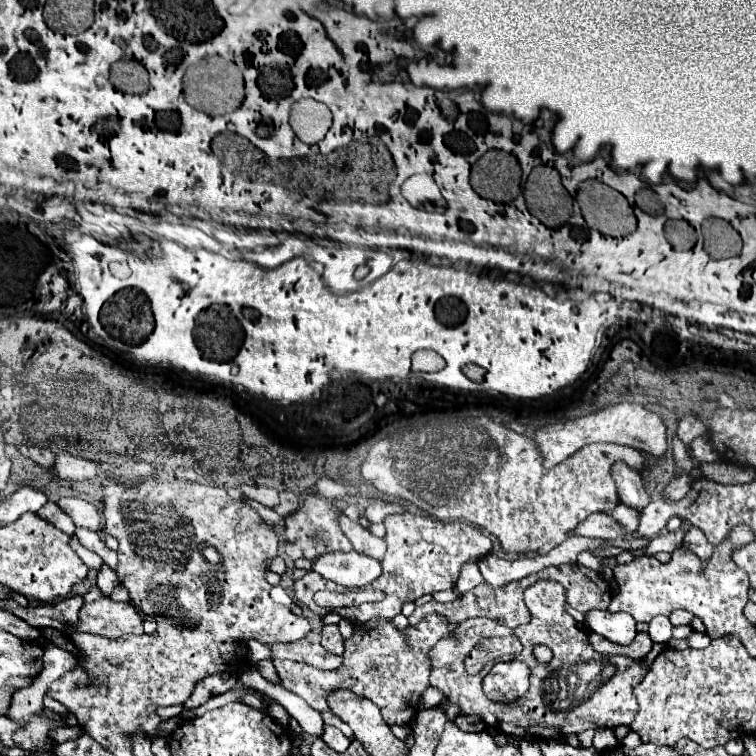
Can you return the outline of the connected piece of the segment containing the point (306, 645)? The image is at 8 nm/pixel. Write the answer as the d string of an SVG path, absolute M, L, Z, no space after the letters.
M310 631L298 643L274 643L270 645L272 659L292 659L300 663L308 663L318 669L336 669L342 665L342 657L326 653L320 645L320 633Z

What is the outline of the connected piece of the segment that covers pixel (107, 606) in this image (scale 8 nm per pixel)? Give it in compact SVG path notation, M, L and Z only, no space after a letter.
M102 597L92 603L84 603L78 611L78 623L68 625L68 633L92 633L108 639L124 635L142 635L142 615L132 603L116 603L110 597Z

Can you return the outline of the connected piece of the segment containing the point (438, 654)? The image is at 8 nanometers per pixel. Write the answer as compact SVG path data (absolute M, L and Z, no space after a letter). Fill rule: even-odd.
M538 581L524 591L523 597L531 614L528 625L510 629L506 625L494 625L494 621L486 617L468 619L456 625L454 643L450 643L450 639L442 639L442 643L434 647L434 655L430 655L430 659L434 659L430 685L438 687L452 703L458 703L464 715L480 715L488 723L488 727L518 735L520 739L542 741L554 739L560 733L566 737L584 729L614 729L618 725L630 725L638 711L632 689L638 681L642 681L648 671L644 659L596 653L590 643L586 643L588 633L580 629L578 623L564 611L566 597L560 583ZM488 635L516 635L524 647L518 661L534 663L534 675L530 679L528 693L512 703L496 703L484 697L482 679L490 673L492 663L484 667L478 675L468 675L464 671L466 655L482 637ZM540 643L552 649L554 659L550 663L538 663L534 659L532 649Z

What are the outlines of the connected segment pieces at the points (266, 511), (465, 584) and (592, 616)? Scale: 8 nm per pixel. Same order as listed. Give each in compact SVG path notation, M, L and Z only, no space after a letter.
M242 496L242 500L255 509L264 520L273 525L282 525L285 527L284 520L273 509L267 508L257 501L247 498L246 496Z
M470 561L470 563L466 563L466 567L462 567L460 579L458 579L458 583L456 583L456 589L458 589L460 593L468 593L468 591L472 591L474 587L483 582L483 577L476 563L478 563L478 561Z
M588 611L584 615L584 623L586 627L590 627L590 631L620 645L628 645L636 635L636 621L626 613Z

